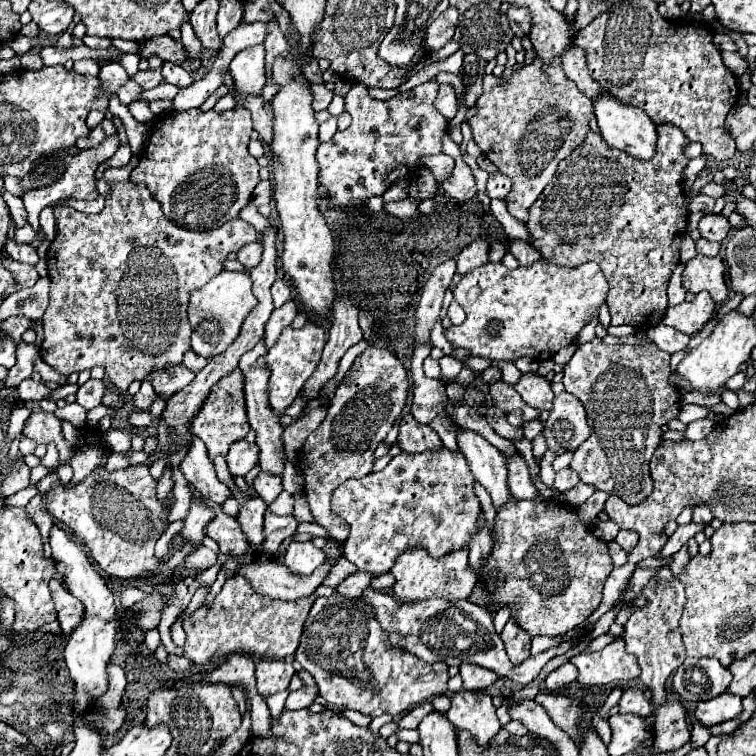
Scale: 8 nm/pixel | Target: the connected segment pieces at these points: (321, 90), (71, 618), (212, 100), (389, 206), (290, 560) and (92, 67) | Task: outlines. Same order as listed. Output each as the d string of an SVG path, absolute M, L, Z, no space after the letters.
M311 84L310 89L313 96L313 109L316 112L327 109L334 94L322 84Z
M51 580L49 588L53 592L53 600L55 600L57 614L59 614L57 620L61 624L61 630L63 630L63 634L69 636L83 622L85 606L83 606L81 600L73 598L57 580Z
M225 85L219 87L207 100L199 107L203 112L206 112L214 107L216 102L223 96L228 94L228 89Z
M405 198L399 202L383 202L383 208L387 214L397 216L397 218L417 218L421 216L417 210L417 200L415 198Z
M291 542L285 556L283 564L295 572L295 574L311 574L315 568L319 568L325 560L325 552L315 548L311 542Z
M79 60L73 64L73 70L79 74L89 74L89 76L99 76L101 66L95 60Z

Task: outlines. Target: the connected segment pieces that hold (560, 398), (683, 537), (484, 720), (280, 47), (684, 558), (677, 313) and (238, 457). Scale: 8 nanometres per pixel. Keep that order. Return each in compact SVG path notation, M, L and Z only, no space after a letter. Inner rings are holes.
M569 392L557 394L547 426L543 430L549 449L555 451L561 447L568 450L577 448L585 442L589 432L591 430L587 426L585 408L581 406L581 402Z
M689 522L689 524L685 524L685 526L679 526L679 528L667 538L667 542L665 542L665 546L659 550L657 558L673 556L683 544L687 544L689 538L695 536L695 532L699 532L699 530L703 530L703 528L705 528L705 526L697 526L697 524L693 524L693 522Z
M461 690L453 694L447 718L459 730L471 732L477 738L479 746L487 744L501 730L501 724L495 716L495 706L491 704L491 696L483 690L477 692Z
M267 22L267 28L269 28L269 34L265 38L265 74L267 74L267 82L271 82L269 66L273 66L273 58L277 58L277 54L287 54L289 46L277 22Z
M683 546L683 548L673 556L673 560L667 564L667 568L669 568L669 570L673 570L673 574L675 574L675 576L679 576L679 572L681 572L681 570L683 570L683 566L685 566L685 562L689 562L687 546Z
M699 292L691 302L683 302L679 306L667 308L663 324L671 326L685 334L697 334L701 326L705 326L715 312L715 304L707 292Z
M241 440L241 442L235 442L229 448L229 454L225 458L227 458L229 472L233 476L245 476L257 464L259 450L257 450L255 444L249 444L247 440Z

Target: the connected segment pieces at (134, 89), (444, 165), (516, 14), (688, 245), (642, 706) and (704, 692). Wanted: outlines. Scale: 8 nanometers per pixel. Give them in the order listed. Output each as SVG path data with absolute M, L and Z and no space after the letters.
M127 80L127 82L121 86L121 90L117 92L117 96L119 96L119 100L121 100L123 104L131 104L139 94L141 94L141 86L139 86L135 80Z
M444 153L439 154L439 156L426 156L420 160L420 166L429 168L439 184L447 178L447 174L451 174L451 166L454 164L453 158Z
M511 6L511 8L507 10L507 16L509 16L515 24L519 24L519 28L523 30L523 34L529 34L529 30L531 30L531 14L529 14L529 10L519 8L519 6Z
M685 234L680 248L680 261L686 263L697 254L695 242L688 234Z
M627 688L627 690L623 690L623 696L619 700L619 712L631 712L631 714L637 714L637 716L647 718L647 716L651 716L653 706L645 698L643 690Z
M685 658L673 676L673 690L681 700L703 702L721 696L733 674L715 658Z

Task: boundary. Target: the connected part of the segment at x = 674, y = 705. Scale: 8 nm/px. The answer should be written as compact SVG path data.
M667 688L667 700L655 712L655 748L659 754L671 754L689 742L685 708L679 698Z

